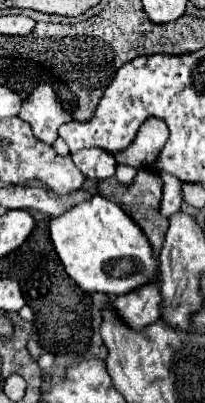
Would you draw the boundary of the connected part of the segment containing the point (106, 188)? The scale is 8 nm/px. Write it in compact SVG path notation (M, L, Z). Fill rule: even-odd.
M140 169L140 173L136 175L136 179L134 179L132 185L122 185L122 183L118 183L116 177L112 177L112 179L102 179L102 181L98 181L98 193L100 193L102 197L114 201L116 205L120 205L120 207L140 225L140 229L146 233L146 237L148 237L150 243L154 245L154 251L160 253L170 223L168 223L168 217L164 217L164 215L158 211L158 205L160 205L160 199L162 199L162 179L160 179L158 175L148 173L146 169Z

